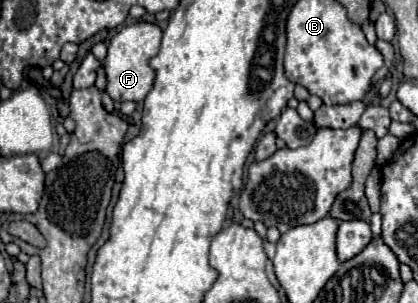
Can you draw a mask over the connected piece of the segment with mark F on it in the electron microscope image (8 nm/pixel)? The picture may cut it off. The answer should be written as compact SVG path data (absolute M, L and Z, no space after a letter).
M132 23L128 27L122 27L108 45L108 55L102 61L102 69L106 73L106 93L112 97L112 101L144 101L144 97L150 93L156 71L148 65L152 57L156 57L162 41L162 29L152 23Z

